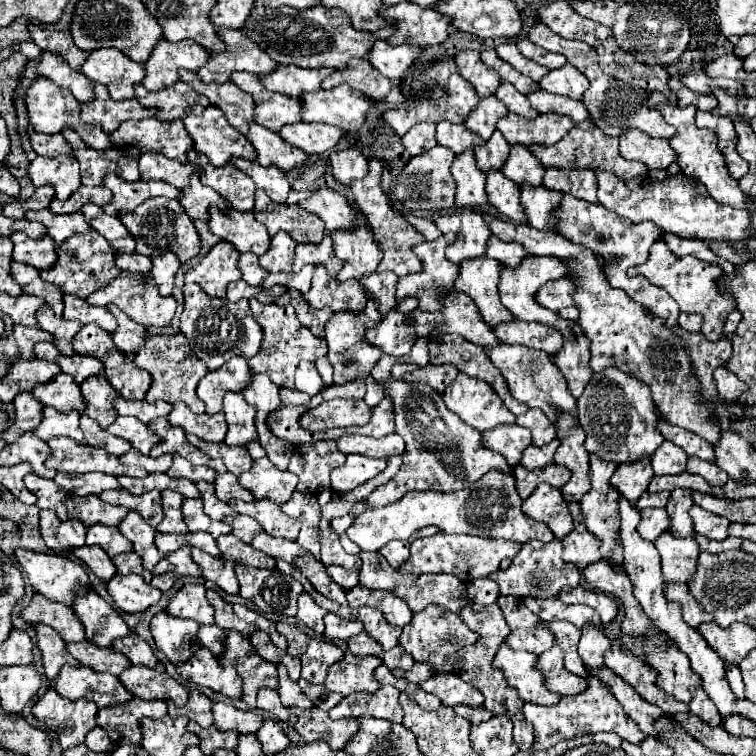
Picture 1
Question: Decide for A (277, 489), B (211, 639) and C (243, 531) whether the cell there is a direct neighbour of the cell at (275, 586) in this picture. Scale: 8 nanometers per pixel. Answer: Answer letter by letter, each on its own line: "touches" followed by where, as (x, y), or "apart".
A: apart
B: apart
C: apart

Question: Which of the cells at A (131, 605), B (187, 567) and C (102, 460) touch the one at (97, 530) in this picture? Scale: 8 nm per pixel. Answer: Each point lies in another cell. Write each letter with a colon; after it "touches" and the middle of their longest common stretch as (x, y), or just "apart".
A: apart
B: apart
C: apart

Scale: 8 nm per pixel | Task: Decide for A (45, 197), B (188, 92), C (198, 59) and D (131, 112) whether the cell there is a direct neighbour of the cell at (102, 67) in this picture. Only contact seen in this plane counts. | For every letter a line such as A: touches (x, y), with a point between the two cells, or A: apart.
A: apart
B: touches (133, 89)
C: touches (144, 73)
D: touches (109, 94)

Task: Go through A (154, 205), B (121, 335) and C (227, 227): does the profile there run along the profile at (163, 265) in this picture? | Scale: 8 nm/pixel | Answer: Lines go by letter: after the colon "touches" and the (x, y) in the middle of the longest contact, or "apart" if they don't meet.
A: touches (171, 253)
B: apart
C: apart

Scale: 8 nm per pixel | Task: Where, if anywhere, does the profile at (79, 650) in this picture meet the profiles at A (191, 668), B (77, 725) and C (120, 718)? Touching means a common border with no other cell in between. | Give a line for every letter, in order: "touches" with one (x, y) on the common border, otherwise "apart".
A: apart
B: apart
C: apart

